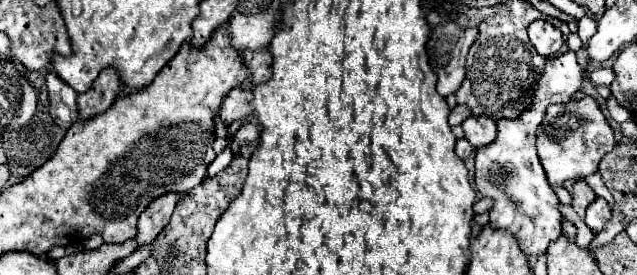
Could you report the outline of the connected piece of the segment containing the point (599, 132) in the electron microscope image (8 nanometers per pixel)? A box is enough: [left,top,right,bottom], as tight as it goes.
[537,97,613,185]

